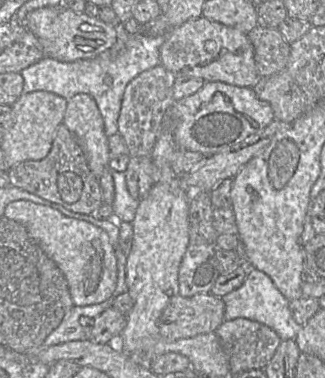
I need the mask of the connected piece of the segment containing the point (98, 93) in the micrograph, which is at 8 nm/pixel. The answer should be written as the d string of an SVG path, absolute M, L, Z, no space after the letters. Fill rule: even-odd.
M119 27L120 38L116 45L94 58L62 62L54 58L43 57L40 61L23 69L20 73L24 79L23 93L47 91L57 94L66 100L78 93L89 94L97 103L103 118L105 134L109 138L118 132L118 118L124 92L128 83L140 73L160 64L160 47L167 34L149 36L145 33L128 34ZM111 75L113 83L108 86L104 77Z

